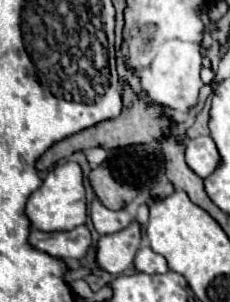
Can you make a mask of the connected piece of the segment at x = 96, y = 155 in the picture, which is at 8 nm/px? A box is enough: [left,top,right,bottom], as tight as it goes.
[85,148,107,168]

